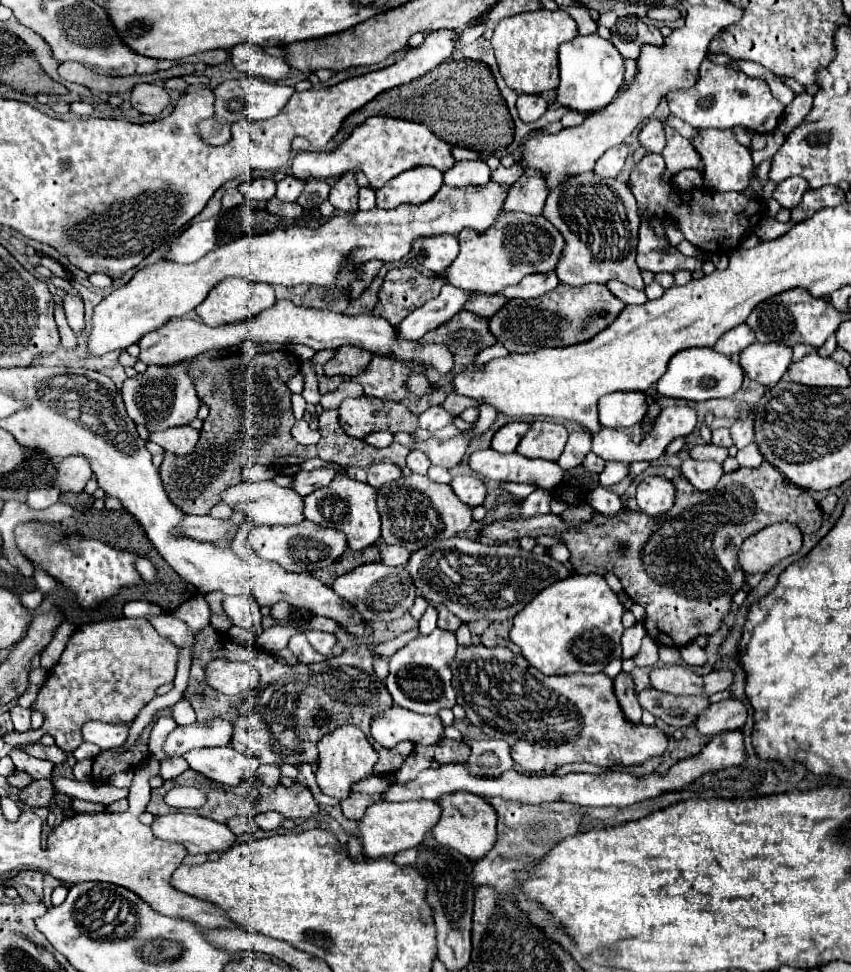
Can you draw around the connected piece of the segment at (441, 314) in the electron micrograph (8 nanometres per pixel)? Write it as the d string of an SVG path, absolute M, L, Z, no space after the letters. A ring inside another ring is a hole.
M444 284L442 286L442 292L438 294L438 298L426 302L426 306L414 310L412 314L408 314L398 326L396 326L396 334L398 334L398 340L404 342L404 340L420 340L426 332L438 328L442 322L448 322L450 316L458 314L464 304L466 304L466 298L470 298L472 292L466 292L466 290L458 290L450 284Z

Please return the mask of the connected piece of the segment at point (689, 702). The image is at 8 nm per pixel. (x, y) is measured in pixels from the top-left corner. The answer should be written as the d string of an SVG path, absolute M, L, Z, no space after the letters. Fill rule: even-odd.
M654 688L636 692L636 698L644 710L674 728L692 726L694 718L710 704L706 696L672 696Z

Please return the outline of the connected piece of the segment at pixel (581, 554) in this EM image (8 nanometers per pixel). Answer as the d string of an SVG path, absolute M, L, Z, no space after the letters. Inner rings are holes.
M762 462L758 468L738 468L734 472L724 472L716 488L708 492L696 490L684 476L674 478L674 484L676 484L676 504L666 514L648 516L648 514L620 512L614 518L594 514L594 518L588 524L582 524L580 528L564 524L562 518L554 514L534 516L528 520L504 518L494 520L492 524L486 524L482 530L478 530L478 538L490 538L496 542L518 540L524 536L536 538L540 534L562 538L572 554L570 560L576 574L600 574L600 576L614 574L616 578L620 578L624 592L636 604L642 604L646 608L644 626L648 630L648 636L658 644L680 648L692 642L698 634L712 634L720 628L722 618L730 610L732 596L744 584L744 570L738 566L736 554L748 536L776 522L790 522L796 524L802 534L812 534L822 524L822 510L806 490L788 482L768 462ZM620 542L626 546L618 548Z

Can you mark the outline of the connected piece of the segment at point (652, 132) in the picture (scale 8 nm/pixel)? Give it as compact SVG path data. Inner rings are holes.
M650 118L646 124L644 124L644 128L642 128L642 132L640 132L640 144L648 150L648 152L662 152L662 148L664 148L664 142L666 142L666 138L664 138L664 126L662 126L664 122L662 120L658 120L658 118Z

